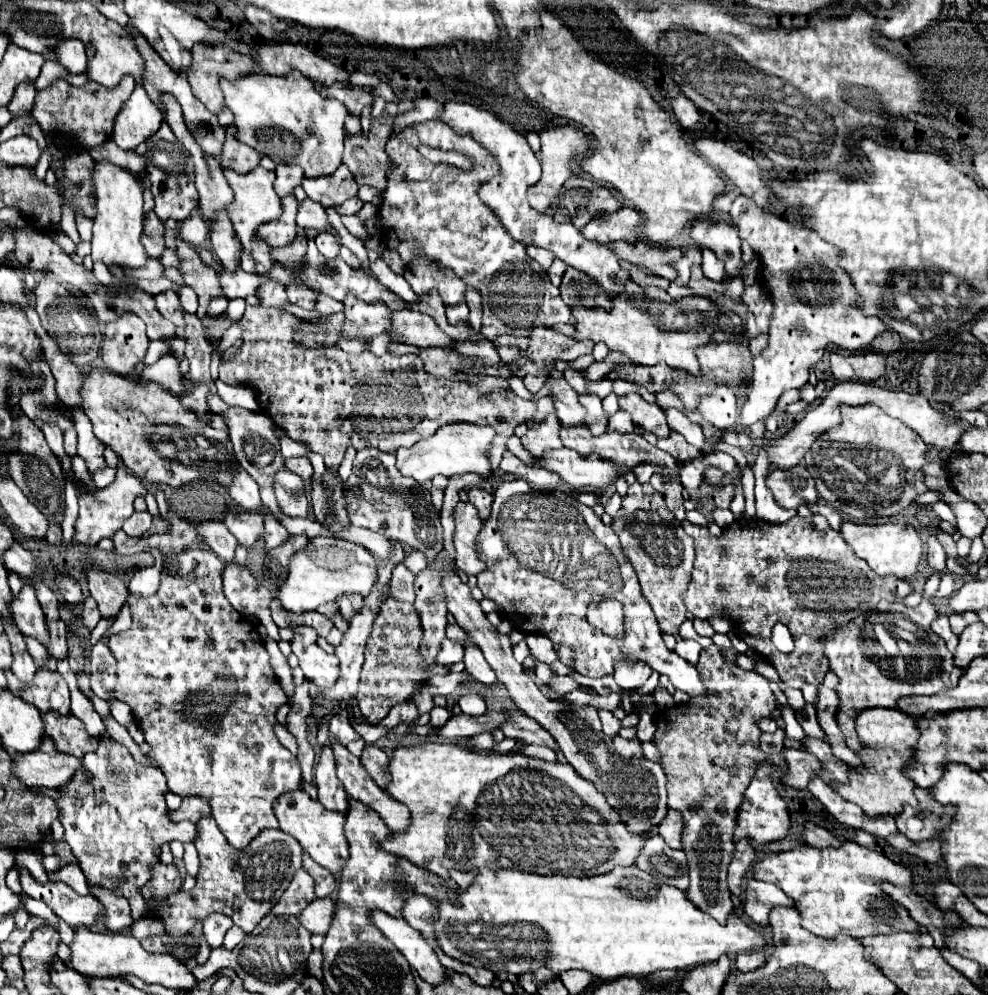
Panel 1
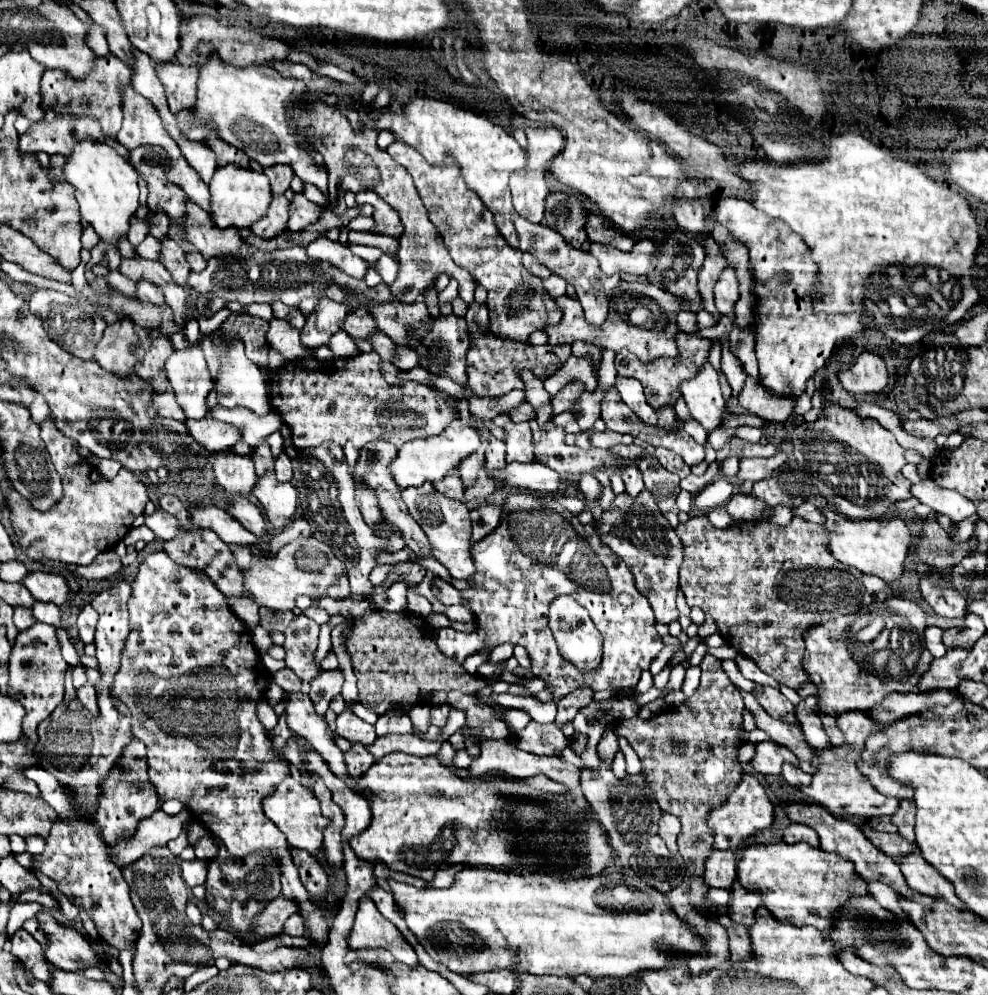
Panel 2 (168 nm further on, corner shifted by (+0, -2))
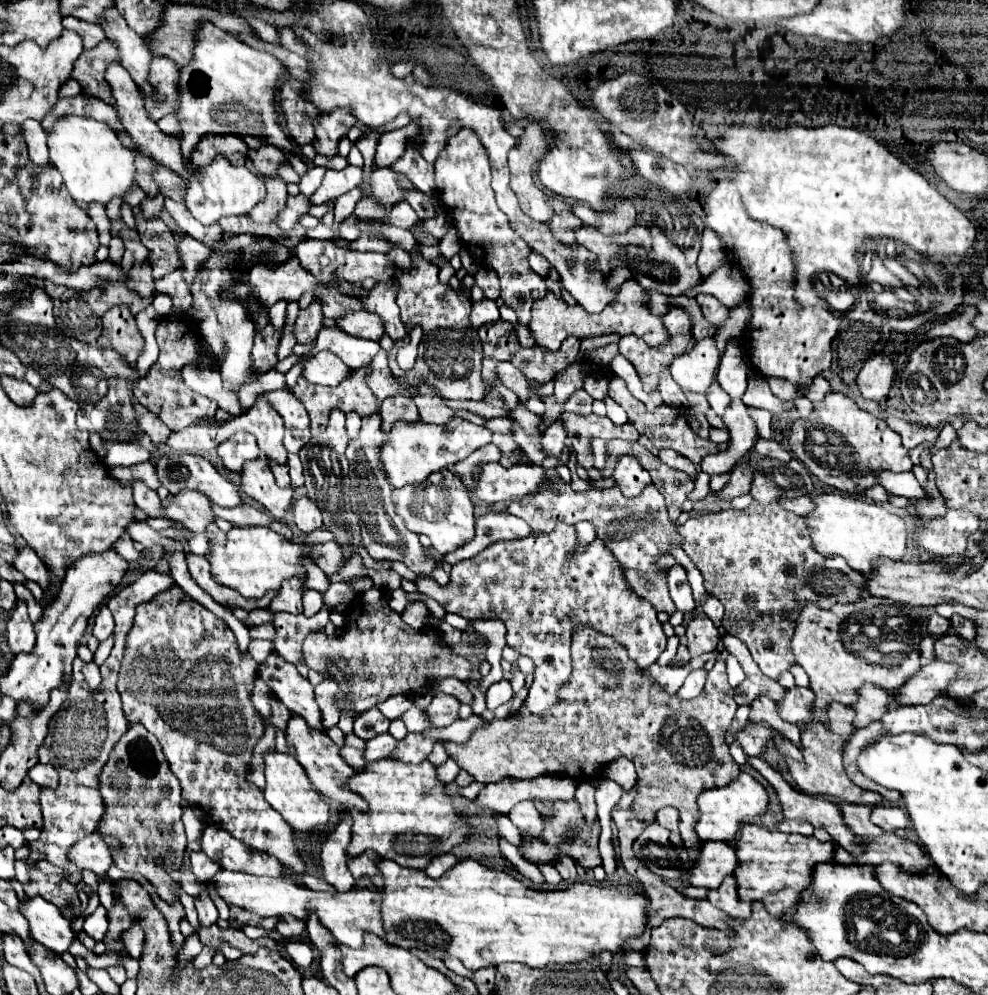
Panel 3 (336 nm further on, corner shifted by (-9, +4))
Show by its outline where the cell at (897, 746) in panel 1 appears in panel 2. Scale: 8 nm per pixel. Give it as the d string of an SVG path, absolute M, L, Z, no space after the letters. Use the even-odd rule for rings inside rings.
M863 714L863 740L855 740L853 744L843 744L839 748L831 746L825 750L815 750L813 756L813 780L809 786L799 786L799 790L813 802L819 806L825 806L831 814L835 816L863 816L863 818L883 818L883 816L893 816L899 808L899 802L893 798L885 798L883 794L879 794L859 772L859 768L853 764L853 760L859 758L861 750L863 750L863 742L869 734L879 730L879 724L873 722L867 714Z

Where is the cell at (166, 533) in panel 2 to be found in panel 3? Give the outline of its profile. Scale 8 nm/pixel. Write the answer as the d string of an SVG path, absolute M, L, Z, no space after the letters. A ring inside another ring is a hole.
M134 482L132 488L134 488L134 502L136 502L138 510L146 512L150 518L164 518L162 516L162 500L158 498L158 494L154 490L150 490L142 482Z

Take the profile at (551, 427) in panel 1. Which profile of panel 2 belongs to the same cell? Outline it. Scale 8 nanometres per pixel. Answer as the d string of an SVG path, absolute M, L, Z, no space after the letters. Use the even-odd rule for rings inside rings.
M507 422L503 426L505 430L505 446L507 446L507 452L505 452L505 460L507 464L509 462L529 462L533 460L533 438L531 438L531 428L527 422L521 422L521 424L513 424L513 422Z

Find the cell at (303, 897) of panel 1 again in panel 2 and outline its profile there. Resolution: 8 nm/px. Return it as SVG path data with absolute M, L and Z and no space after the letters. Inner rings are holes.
M279 896L273 902L269 902L265 910L261 910L261 914L257 914L257 922L253 922L251 934L255 934L257 938L277 936L281 934L285 920L295 912L297 912L297 904Z

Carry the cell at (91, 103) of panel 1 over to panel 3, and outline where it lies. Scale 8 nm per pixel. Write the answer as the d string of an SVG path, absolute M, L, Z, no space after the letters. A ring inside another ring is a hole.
M104 38L98 46L82 50L78 60L74 62L70 76L80 82L84 96L98 98L110 106L116 106L116 100L112 96L112 88L104 78L106 68L112 62L120 62L120 50L112 40Z

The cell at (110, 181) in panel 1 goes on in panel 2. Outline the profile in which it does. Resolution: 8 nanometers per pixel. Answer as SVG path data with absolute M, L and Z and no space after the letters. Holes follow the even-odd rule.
M81 140L71 154L65 156L63 178L75 188L75 198L81 206L81 216L97 230L103 242L115 244L129 230L129 218L139 208L139 186L133 166L117 154L115 148L97 142Z

